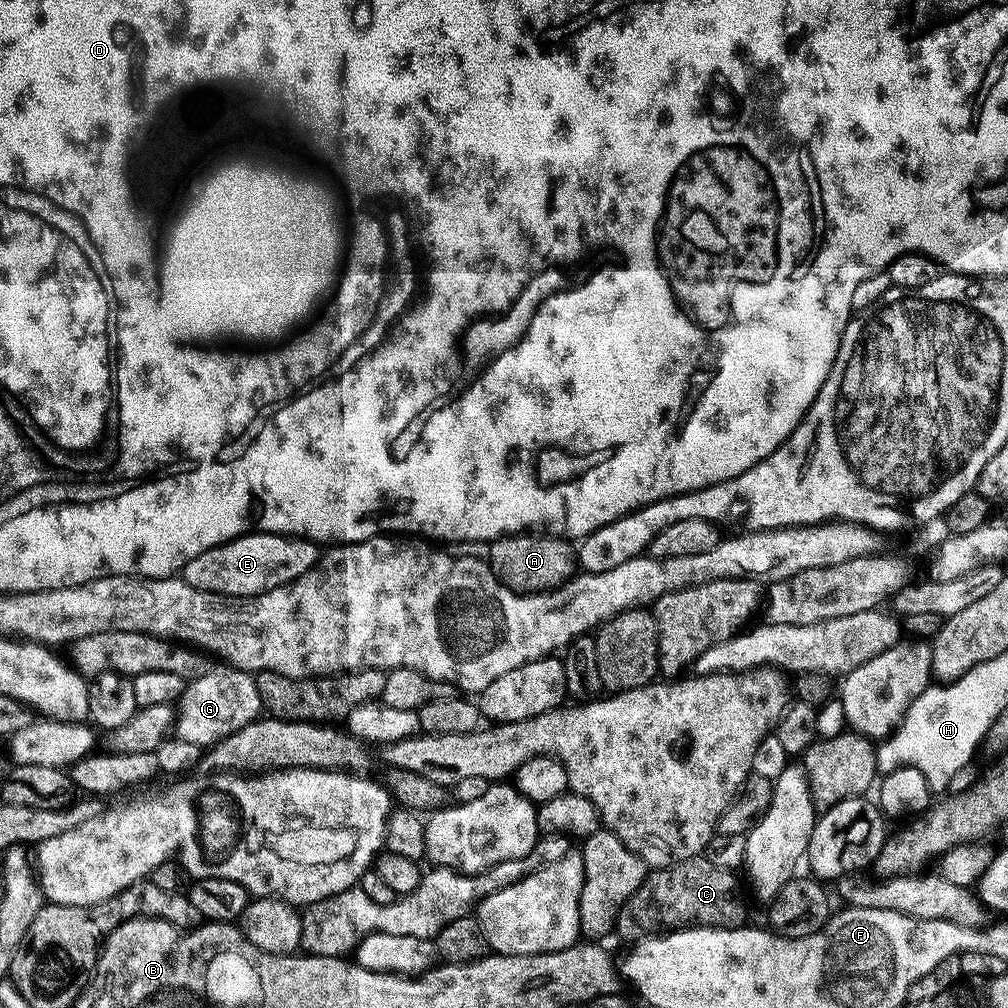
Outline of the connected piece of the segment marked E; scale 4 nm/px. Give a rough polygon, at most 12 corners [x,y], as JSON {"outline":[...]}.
{"outline":[[247,536],[190,558],[182,578],[219,596],[257,596],[318,559],[313,541]]}

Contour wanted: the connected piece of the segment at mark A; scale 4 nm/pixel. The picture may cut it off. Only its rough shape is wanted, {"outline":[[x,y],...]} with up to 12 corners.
{"outline":[[509,534],[486,563],[510,591],[549,593],[578,556],[556,534]]}

